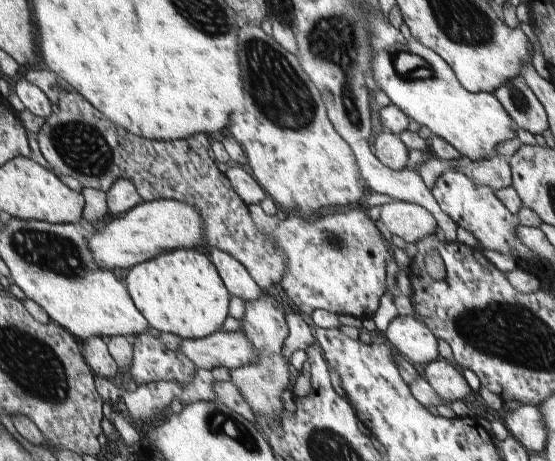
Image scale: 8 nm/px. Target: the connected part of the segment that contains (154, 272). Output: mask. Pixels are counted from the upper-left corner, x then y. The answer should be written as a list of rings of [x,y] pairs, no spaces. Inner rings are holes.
[[[178,248],[158,254],[124,272],[129,294],[148,325],[160,333],[180,338],[205,338],[219,332],[228,318],[229,290],[206,253],[196,248]]]

